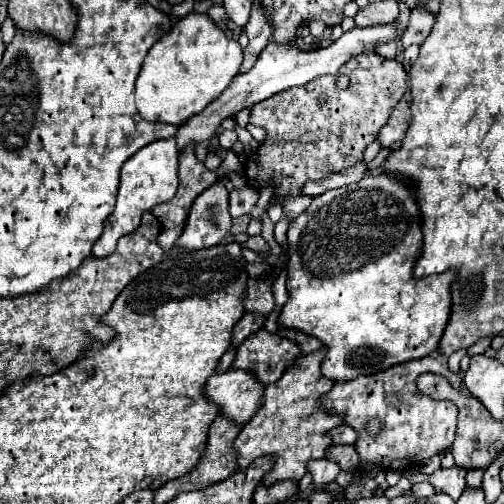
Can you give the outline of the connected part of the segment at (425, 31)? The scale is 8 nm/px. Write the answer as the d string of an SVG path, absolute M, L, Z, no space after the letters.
M411 11L409 25L401 31L401 37L399 37L401 47L407 49L413 43L421 45L429 35L433 23L435 23L435 15L427 15L427 11Z

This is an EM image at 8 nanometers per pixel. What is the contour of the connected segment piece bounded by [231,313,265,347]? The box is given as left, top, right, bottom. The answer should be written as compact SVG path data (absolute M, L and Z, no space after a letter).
M245 313L245 315L237 321L237 325L235 325L235 329L233 329L233 335L231 335L231 347L239 347L251 333L259 331L259 329L263 327L263 323L265 323L265 317L263 317L263 315Z

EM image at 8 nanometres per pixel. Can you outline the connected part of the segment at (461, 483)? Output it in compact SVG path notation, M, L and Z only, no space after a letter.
M451 467L451 469L439 469L433 475L418 473L411 476L412 485L428 481L441 493L447 493L453 501L457 501L465 489L465 471L461 467Z

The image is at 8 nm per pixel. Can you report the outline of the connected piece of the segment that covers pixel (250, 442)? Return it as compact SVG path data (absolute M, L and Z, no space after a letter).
M321 347L315 353L297 357L297 361L293 361L293 365L287 367L287 371L277 383L265 387L261 407L243 425L241 433L233 441L239 469L249 467L251 461L257 457L265 457L265 455L275 457L273 469L263 479L265 487L271 487L273 483L285 479L299 481L307 473L305 463L311 459L321 459L325 455L325 449L331 445L327 431L341 423L339 417L325 415L325 411L319 409L319 395L323 395L327 389L335 385L321 375L319 365L323 357L325 357L325 347Z

